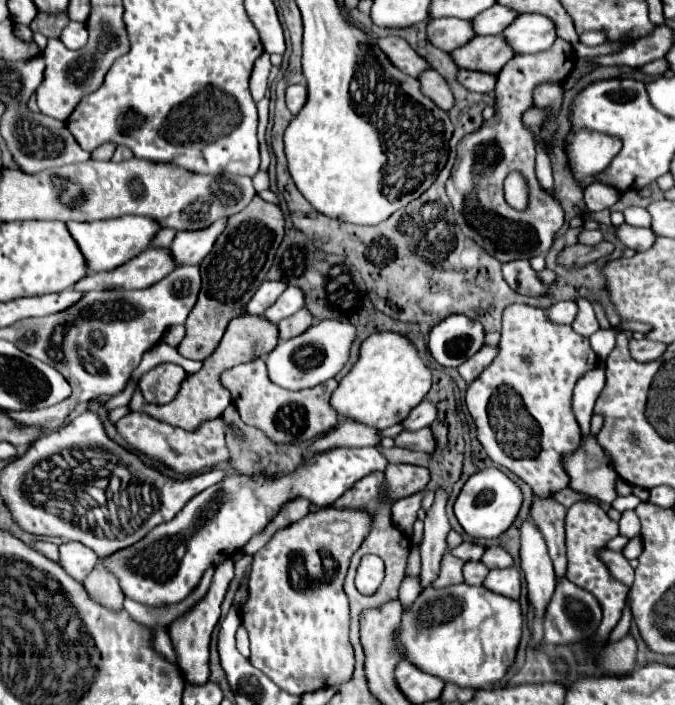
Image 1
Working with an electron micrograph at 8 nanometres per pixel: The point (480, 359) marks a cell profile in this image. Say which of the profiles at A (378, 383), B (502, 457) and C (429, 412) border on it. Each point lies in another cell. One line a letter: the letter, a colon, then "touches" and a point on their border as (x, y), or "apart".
A: apart
B: touches (486, 367)
C: apart

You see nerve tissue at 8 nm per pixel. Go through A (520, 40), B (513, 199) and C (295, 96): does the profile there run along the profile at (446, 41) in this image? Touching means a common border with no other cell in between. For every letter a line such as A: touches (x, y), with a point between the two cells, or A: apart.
A: apart
B: apart
C: apart

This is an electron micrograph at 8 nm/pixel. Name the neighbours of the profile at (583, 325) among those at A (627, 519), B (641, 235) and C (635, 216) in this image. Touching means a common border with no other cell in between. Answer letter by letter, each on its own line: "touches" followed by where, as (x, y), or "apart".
A: apart
B: apart
C: apart

